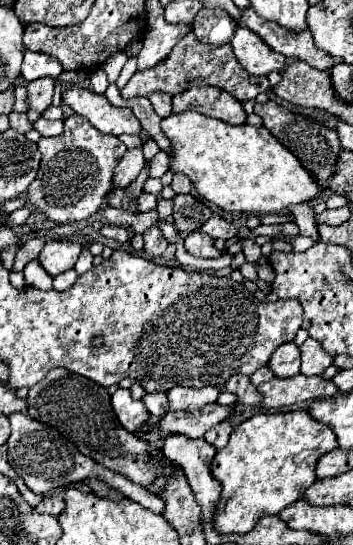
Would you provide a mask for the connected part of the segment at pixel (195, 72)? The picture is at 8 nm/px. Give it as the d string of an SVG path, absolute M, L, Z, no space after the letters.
M188 33L186 37L180 39L180 43L170 51L170 55L160 61L160 65L156 65L156 69L144 69L144 71L136 71L132 75L132 79L126 83L126 87L122 89L122 97L130 99L130 97L148 97L154 91L164 91L170 95L178 95L190 87L200 87L200 85L210 85L210 87L218 87L222 91L228 91L232 97L236 97L238 101L248 101L254 99L258 93L262 93L260 83L266 79L258 79L252 77L234 57L232 47L220 45L214 47L210 51L204 51L204 43L196 41L196 37L192 37L194 33Z

